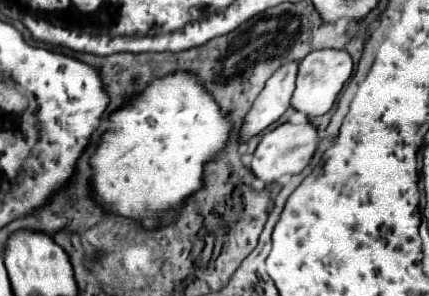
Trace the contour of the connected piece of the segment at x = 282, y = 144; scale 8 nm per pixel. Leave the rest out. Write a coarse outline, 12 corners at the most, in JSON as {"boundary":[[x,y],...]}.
{"boundary":[[311,122],[261,138],[251,172],[263,184],[299,174],[317,148]]}

